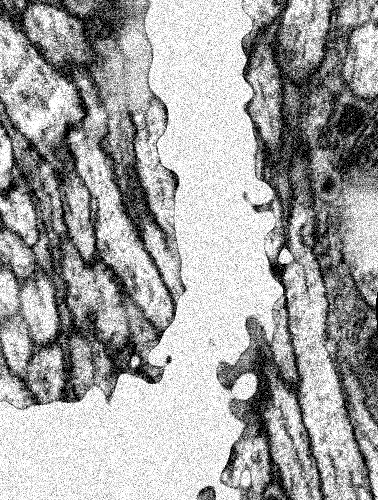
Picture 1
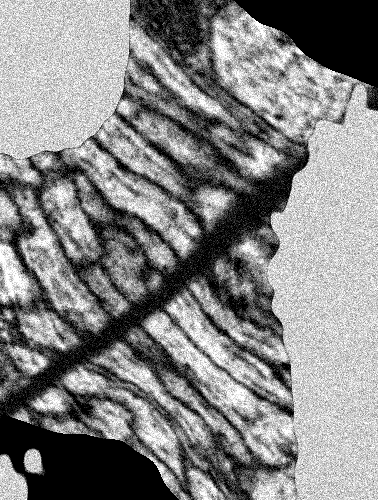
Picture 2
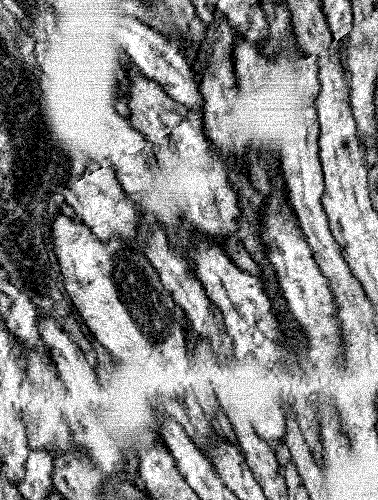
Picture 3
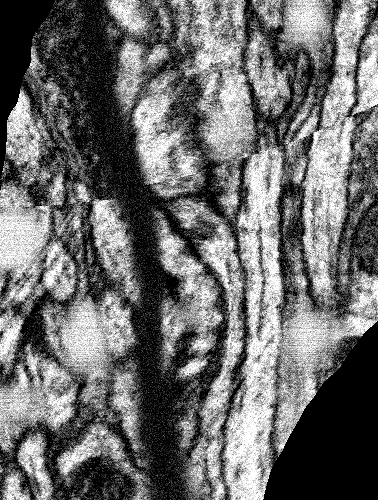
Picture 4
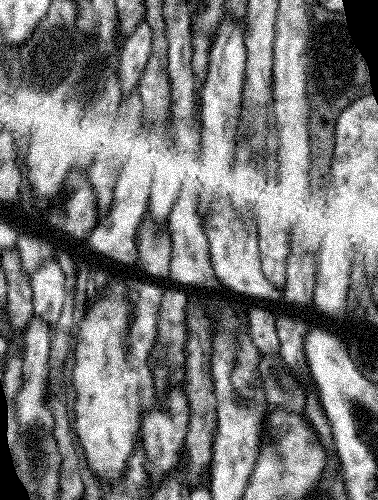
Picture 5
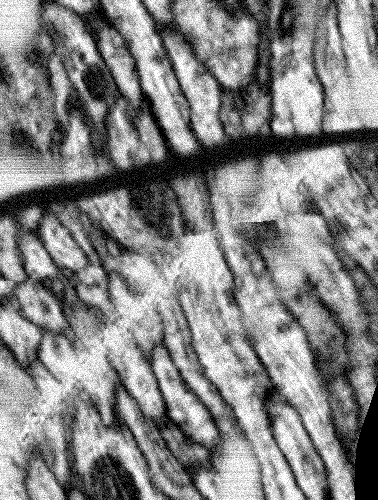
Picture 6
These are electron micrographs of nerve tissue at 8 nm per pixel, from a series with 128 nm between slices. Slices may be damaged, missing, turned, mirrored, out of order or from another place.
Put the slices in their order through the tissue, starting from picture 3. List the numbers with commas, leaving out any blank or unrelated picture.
3, 4, 6, 5, 1, 2

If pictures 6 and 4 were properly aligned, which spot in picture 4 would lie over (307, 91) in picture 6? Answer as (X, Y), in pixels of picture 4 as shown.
(311, 125)

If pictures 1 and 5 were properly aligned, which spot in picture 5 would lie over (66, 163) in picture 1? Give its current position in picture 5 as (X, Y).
(108, 364)

